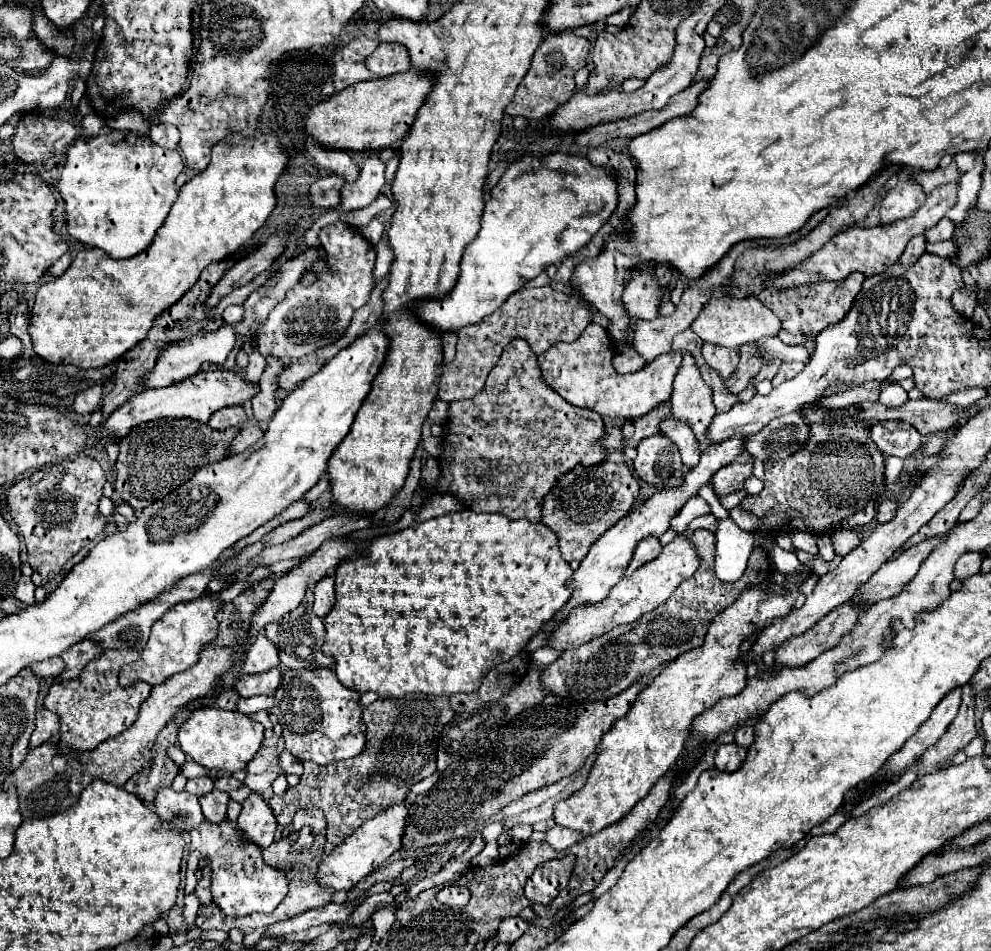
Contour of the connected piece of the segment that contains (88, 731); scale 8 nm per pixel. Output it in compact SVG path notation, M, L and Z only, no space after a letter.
M112 649L102 653L100 657L92 659L82 673L72 681L54 683L44 699L44 707L54 711L60 719L60 745L62 749L74 751L92 751L102 741L116 737L118 733L126 731L138 717L140 705L150 695L148 683L136 683L134 687L120 687L118 685L118 671L126 663L134 663L140 659L140 653L134 649Z

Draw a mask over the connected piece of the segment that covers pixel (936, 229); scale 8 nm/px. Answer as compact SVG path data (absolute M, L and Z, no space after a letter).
M942 219L938 225L934 225L930 231L924 233L926 243L936 243L936 241L946 241L954 233L954 223L950 219Z

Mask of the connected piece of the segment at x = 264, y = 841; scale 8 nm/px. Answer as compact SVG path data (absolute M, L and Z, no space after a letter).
M250 793L248 799L242 803L242 813L236 825L252 843L262 849L274 841L276 817L270 811L268 803L256 793Z

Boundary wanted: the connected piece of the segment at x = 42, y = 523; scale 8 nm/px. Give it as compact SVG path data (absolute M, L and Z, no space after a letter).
M76 457L38 471L38 477L34 471L6 491L6 507L26 543L28 563L32 571L40 573L44 583L58 575L68 559L104 531L106 517L98 511L104 483L106 477L98 461Z

